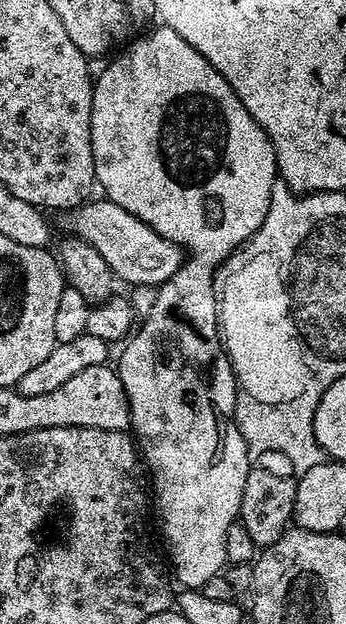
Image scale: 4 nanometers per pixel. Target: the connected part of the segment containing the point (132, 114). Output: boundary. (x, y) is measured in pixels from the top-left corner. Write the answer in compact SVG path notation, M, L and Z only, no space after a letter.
M165 26L156 28L149 34L133 41L121 54L115 55L105 65L103 72L93 83L94 97L92 98L90 137L92 138L94 178L100 188L106 191L103 192L105 199L111 200L116 206L120 206L124 210L128 210L128 214L132 214L140 222L152 226L152 230L156 230L156 234L160 234L165 240L170 240L188 253L178 272L172 274L172 278L161 285L159 292L162 293L159 294L158 301L155 302L154 309L151 310L150 317L146 320L146 325L138 332L138 344L127 343L125 345L127 348L123 350L118 364L116 363L116 371L126 391L126 401L130 403L130 428L133 435L140 441L145 467L146 464L150 467L150 476L154 479L155 492L153 488L152 496L156 501L157 515L158 512L162 515L162 536L166 539L167 550L170 551L171 561L169 560L169 563L172 565L173 579L177 583L179 580L183 589L201 590L204 582L208 582L208 578L219 575L227 567L226 539L228 538L228 526L232 526L239 519L238 511L244 494L244 482L252 467L252 461L250 461L252 453L246 447L246 439L240 434L238 423L234 421L234 403L239 398L238 385L234 383L234 371L230 365L230 357L226 355L220 335L218 296L214 293L214 273L218 271L223 260L233 256L247 240L254 237L256 230L260 230L260 226L270 209L272 186L275 180L279 179L279 175L276 154L268 134L264 134L264 130L252 118L252 114L248 114L248 110L244 110L244 106L232 90L232 86L228 86L225 78L195 48L188 46L188 42L184 42L184 38L180 38L180 34L176 34L176 30Z

